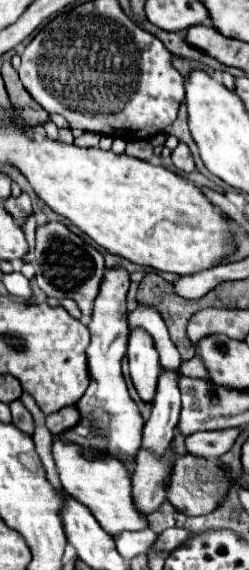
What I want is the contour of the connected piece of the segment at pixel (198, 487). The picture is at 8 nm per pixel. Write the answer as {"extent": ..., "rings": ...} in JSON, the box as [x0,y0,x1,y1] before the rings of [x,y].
{"extent":[167,455,229,515],"rings":[[[183,455],[183,457],[177,457],[175,461],[171,481],[167,487],[167,499],[177,511],[185,515],[207,515],[215,507],[219,507],[219,503],[227,495],[227,489],[229,489],[229,479],[225,477],[225,473],[215,461],[199,459],[195,455]]]}

